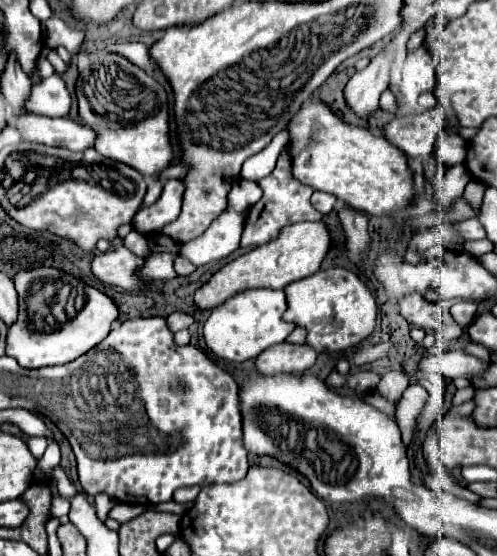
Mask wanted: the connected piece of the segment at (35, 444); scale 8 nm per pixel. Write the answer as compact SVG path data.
M32 436L27 441L28 448L37 462L43 457L43 454L48 446L48 441L45 437Z

